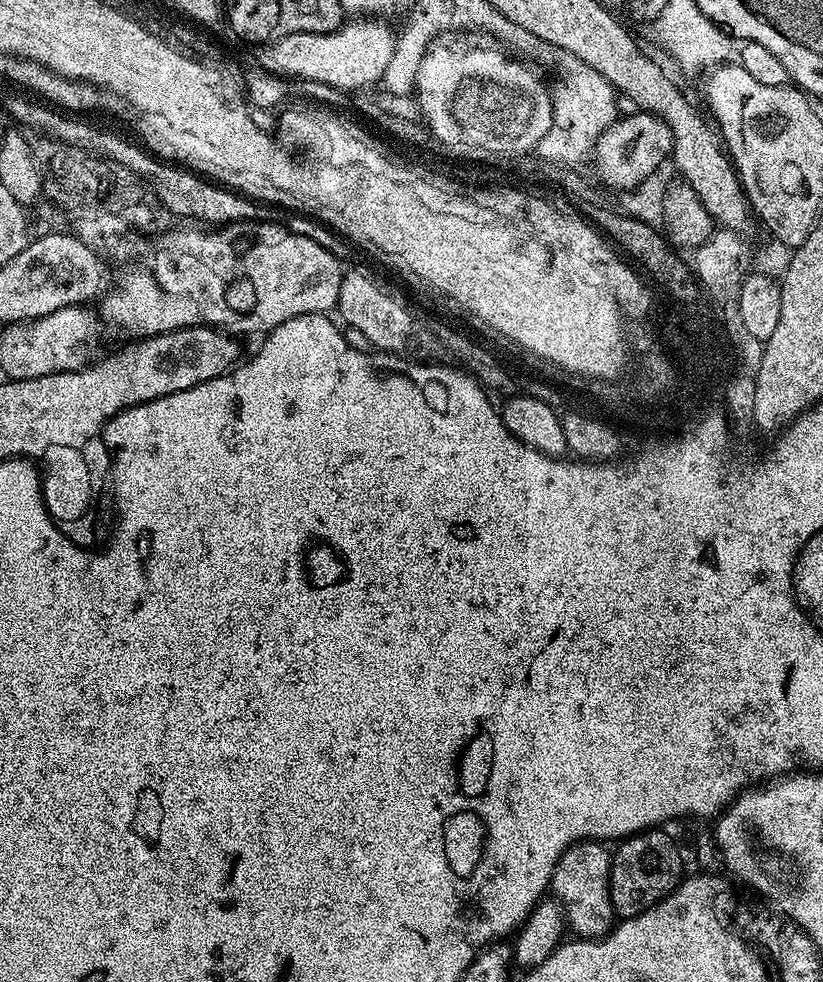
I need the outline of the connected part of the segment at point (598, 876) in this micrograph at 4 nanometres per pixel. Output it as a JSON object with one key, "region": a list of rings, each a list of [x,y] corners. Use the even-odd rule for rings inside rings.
{"region":[[[578,840],[569,844],[552,871],[550,892],[558,901],[567,927],[577,937],[599,938],[607,936],[614,927],[614,913],[610,902],[608,875],[612,865],[609,849],[599,840]]]}

